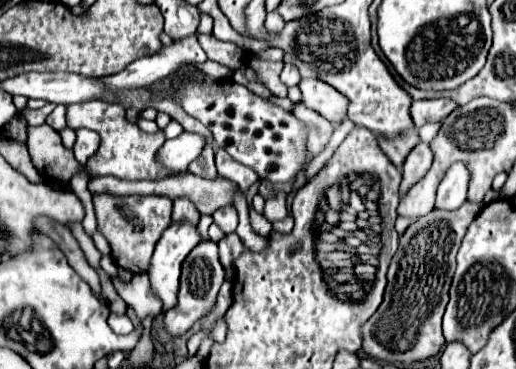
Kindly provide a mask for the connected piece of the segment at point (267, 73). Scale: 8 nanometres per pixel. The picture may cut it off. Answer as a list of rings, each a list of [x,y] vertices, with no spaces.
[[[248,59],[250,67],[258,73],[260,81],[276,95],[276,97],[286,97],[286,85],[280,81],[280,71],[284,67],[282,61],[272,63],[272,61],[262,61],[262,59]]]

